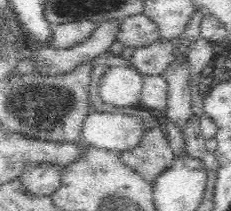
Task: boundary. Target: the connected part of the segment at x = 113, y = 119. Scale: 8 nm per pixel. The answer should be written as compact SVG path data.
M88 112L80 138L86 145L129 153L142 141L147 128L137 115Z

